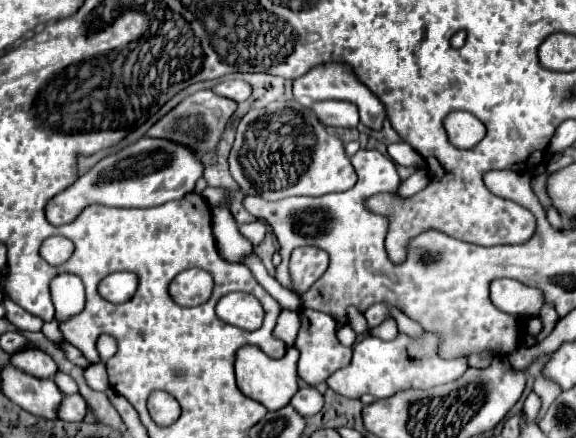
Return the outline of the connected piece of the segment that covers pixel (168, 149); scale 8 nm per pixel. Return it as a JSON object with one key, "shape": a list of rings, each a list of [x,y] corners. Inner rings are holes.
{"shape":[[[141,137],[137,143],[123,151],[101,159],[91,171],[75,181],[69,189],[55,195],[47,205],[47,219],[53,225],[73,221],[83,207],[101,203],[109,207],[155,207],[173,199],[181,199],[187,191],[195,189],[195,183],[203,177],[203,163],[197,159],[191,147],[171,143],[171,139]]]}

